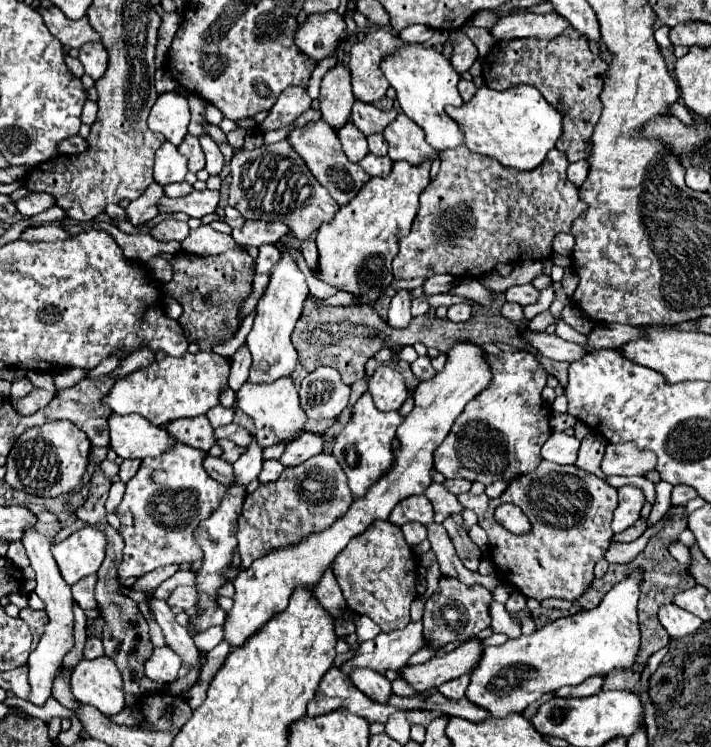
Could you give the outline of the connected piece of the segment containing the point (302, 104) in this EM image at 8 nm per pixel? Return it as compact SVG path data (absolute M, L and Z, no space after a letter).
M292 85L282 91L282 95L274 103L274 107L268 111L268 117L258 125L258 129L262 133L284 129L292 125L306 109L310 109L310 103L312 99L308 95L308 89Z

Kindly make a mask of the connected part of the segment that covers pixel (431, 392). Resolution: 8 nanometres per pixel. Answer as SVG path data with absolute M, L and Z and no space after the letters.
M456 343L448 353L446 367L430 381L418 383L414 389L414 409L398 427L398 441L400 449L394 453L396 463L394 471L390 475L384 475L374 489L366 493L366 499L354 499L350 505L350 511L342 515L336 523L332 523L326 531L318 535L310 535L310 539L304 539L300 547L288 547L286 551L270 551L270 555L264 555L262 559L256 559L252 567L242 569L238 577L234 579L236 595L234 595L234 607L226 615L224 627L224 641L228 641L232 647L242 645L248 637L252 637L274 613L288 607L288 599L292 595L292 589L298 585L304 587L316 587L320 581L324 569L334 561L334 557L348 545L348 541L362 533L374 519L388 519L390 511L398 501L410 495L422 495L424 489L432 483L432 453L434 449L444 441L450 427L454 425L456 417L464 411L466 403L470 403L480 391L486 389L486 385L492 381L492 369L486 361L486 351L476 343Z

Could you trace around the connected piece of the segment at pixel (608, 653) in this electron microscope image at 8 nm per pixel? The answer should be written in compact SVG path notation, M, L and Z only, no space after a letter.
M634 569L604 595L598 607L556 619L528 637L522 635L500 647L486 647L480 665L470 675L466 699L488 707L494 717L508 717L510 713L522 713L542 695L564 685L580 685L594 675L606 677L612 671L632 671L638 663L642 637L638 627L642 579L642 571Z

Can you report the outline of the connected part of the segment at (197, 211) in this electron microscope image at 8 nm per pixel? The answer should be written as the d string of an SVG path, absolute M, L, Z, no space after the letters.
M192 191L190 195L182 197L182 199L162 199L162 211L168 211L168 213L176 213L176 211L182 211L190 217L204 217L208 213L214 213L216 207L218 207L218 201L220 201L220 193L218 191Z

